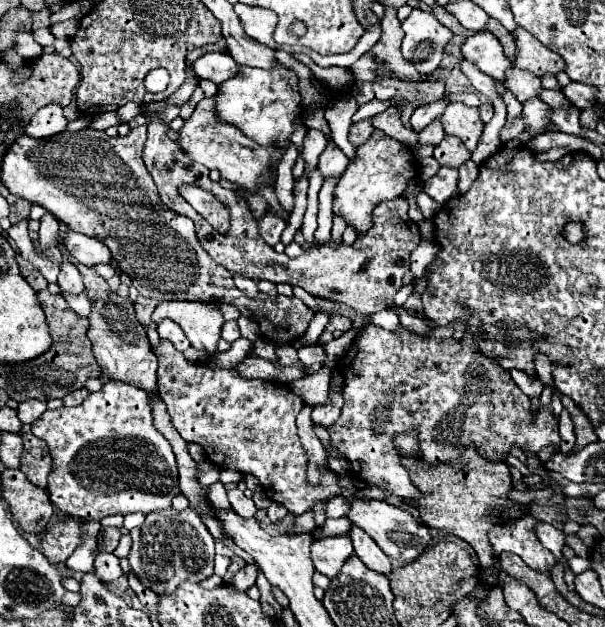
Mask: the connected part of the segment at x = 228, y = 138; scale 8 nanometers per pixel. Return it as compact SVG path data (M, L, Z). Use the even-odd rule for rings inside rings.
M217 95L213 97L205 97L203 101L199 101L199 105L195 107L195 113L191 115L191 119L185 121L185 127L179 131L181 133L181 139L179 139L179 145L185 149L187 157L205 165L207 169L217 169L221 173L223 179L247 189L247 191L255 191L259 193L261 197L267 199L269 203L269 211L279 215L281 219L289 219L289 213L281 207L277 195L275 195L275 183L271 185L263 185L263 187L257 187L259 179L263 175L271 177L275 181L275 167L271 165L277 157L285 155L285 149L283 147L277 147L277 145L259 145L257 141L253 141L251 137L243 135L235 125L227 125L223 121L219 121L217 117L217 109L215 109L215 99Z

